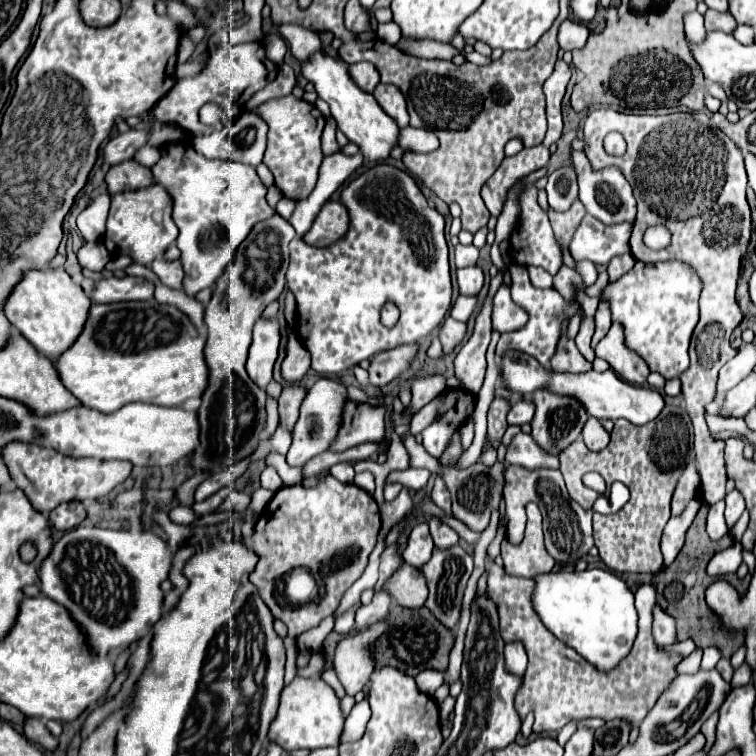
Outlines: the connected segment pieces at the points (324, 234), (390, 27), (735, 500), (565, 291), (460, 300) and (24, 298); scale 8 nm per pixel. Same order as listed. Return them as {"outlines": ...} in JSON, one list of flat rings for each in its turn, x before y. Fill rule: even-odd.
{"outlines":[[[326,202,318,216,314,218,312,228,302,236,310,246,330,246,340,240,348,230,350,218,342,202]],[[388,22,388,24,378,24,378,30,376,30,376,36,392,46,396,46,402,38,402,32,400,28,394,24,394,22]],[[732,490,726,498,726,522,728,522,728,526,734,526,734,522,742,516,742,512,744,512,744,498,742,498,742,494,738,492,738,490]],[[562,268,556,276,554,276,554,290,558,290,562,294,562,298,568,298,568,302,576,300,577,288,583,286,582,278,574,270,570,268]],[[458,296,456,302,454,302,454,306,450,308,450,316,454,320,466,322,472,316,474,308,476,308,476,298,474,296]],[[44,268,44,270,30,270,22,276,18,286,10,292,10,298,6,298,6,318,10,324,46,358,58,358,74,338,82,332,88,310,90,310,90,298,84,294,84,290,66,274,64,268]]]}

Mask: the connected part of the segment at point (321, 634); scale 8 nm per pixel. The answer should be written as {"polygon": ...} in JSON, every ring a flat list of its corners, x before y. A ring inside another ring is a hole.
{"polygon":[[328,616,316,628,312,628,310,632,304,632,300,638,296,638,296,642,298,642,298,646,302,650,318,652,320,646,322,646,322,642,324,642,324,638,332,632,332,628,334,628,334,616]]}

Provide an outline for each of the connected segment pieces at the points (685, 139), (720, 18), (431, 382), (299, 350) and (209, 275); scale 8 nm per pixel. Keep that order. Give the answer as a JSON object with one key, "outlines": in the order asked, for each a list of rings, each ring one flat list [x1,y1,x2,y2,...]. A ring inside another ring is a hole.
{"outlines":[[[601,107,588,114,588,118,586,118,586,122,584,122,584,138,582,138,582,140,584,140,584,154,586,154,586,158,590,160,590,164,592,164,594,170,600,170,600,168,604,168,604,166,614,164,614,166,618,166,618,168,622,170,622,174,626,176,626,180,628,180,630,186,632,186,632,192,634,192,634,198,636,198,636,208,638,208,638,212,636,212,636,220,634,220,634,228,632,228,632,236,630,236,630,252,632,252,632,256,634,256,636,260,642,260,642,262,684,260,684,262,688,262,690,266,694,266,694,270,698,272,698,276,704,280,704,294,700,296,700,322,698,322,698,326,696,326,696,330,694,330,694,334,692,334,692,344,690,344,690,368,680,376,680,380,682,380,682,394,684,394,686,410,690,412,690,418,692,418,692,424,694,424,694,452,696,452,696,460,698,460,700,476,702,476,702,496,704,496,704,500,706,500,708,504,716,504,718,500,724,498,724,488,726,488,724,442,720,442,720,440,712,440,710,430,708,430,706,420,704,420,704,406,706,406,708,402,712,402,715,398,718,370,720,370,720,368,722,368,722,366,734,356,734,354,730,354,730,334,732,334,732,332,738,328,738,324,744,320,744,312,740,310,740,306,738,306,738,302,736,302,736,282,738,282,738,276,740,276,740,260,742,260,742,256,746,254,746,246,748,246,748,242,750,242,752,218,750,218,750,206,748,206,748,202,746,202,746,182,748,182,748,180,746,180,746,170,744,170,742,152,738,150,738,146,734,146,734,142,732,142,732,140,730,140,720,128,710,126,706,120,710,120,710,116,706,116,704,112,668,114,668,116,630,116,630,114,612,110,610,107],[608,132,620,132,620,134,624,136,626,144,628,144,626,154,622,154,620,158,610,156,610,154,604,150,604,146,602,146,602,140,604,140,604,136,606,136],[654,224,664,224,664,226,672,232,672,244,670,244,668,248,664,248,664,250,658,250,658,252,646,248,644,242,642,242,642,234,644,234,646,226,654,226]],[[706,10,706,14,704,14,704,26,706,26,706,30,734,32,734,28,736,28,738,24,736,24,736,20,732,18,732,14,728,14,728,12]],[[432,374,432,376,422,376,412,380,412,400,410,404,402,410,402,416,414,416,418,410,422,410,428,402,434,400,438,392,442,392,446,386,446,378,442,374]],[[290,334,288,338,288,354,282,362,282,376,286,382,300,382,306,370,310,368,310,354,302,346,296,334]],[[172,144,164,150,164,158,152,168,152,174,158,182,162,182,170,196,174,198,174,222,180,228,180,236,176,238,176,246,180,248,182,256,180,262,184,266,184,282,182,292,186,296,196,296,198,290,210,288,216,284,218,276,234,258,236,248,246,240,254,224,272,218,274,210,266,204,266,186,260,182,256,170,246,164,226,162,226,160,208,160,200,156,190,144]]]}

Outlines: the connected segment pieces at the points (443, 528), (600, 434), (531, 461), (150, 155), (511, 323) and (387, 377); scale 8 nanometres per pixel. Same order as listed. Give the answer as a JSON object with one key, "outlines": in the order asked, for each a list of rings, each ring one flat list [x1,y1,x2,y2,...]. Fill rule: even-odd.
{"outlines":[[[436,518,430,520,430,534,432,534,434,546,438,550,448,550,448,548,452,548,452,546,458,544,458,534,450,526,438,522]],[[588,418,588,422,584,424,584,430,582,430,582,440,590,450,598,452,598,450,604,450,608,446,610,434,602,428,598,418]],[[518,432,506,446,506,462,520,464,524,468,558,468,558,458,544,452,530,434]],[[142,146,142,150,138,150,138,154,134,156,134,160,144,164,146,168,152,168,160,158,162,158,162,150,154,146]],[[500,286,494,296,494,310,492,310,492,328,498,332,518,330,528,322,528,314,516,306,510,298,510,288]],[[406,344,406,346,396,346,394,350,376,354,368,368,370,384,380,388,396,378,402,378,402,374,406,374,410,368,410,362,412,362,416,350,418,350,416,344]]]}

